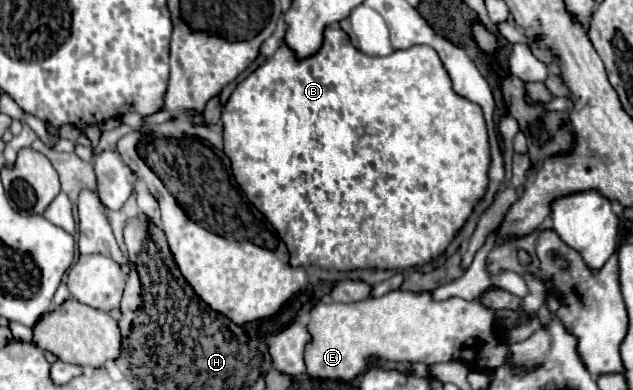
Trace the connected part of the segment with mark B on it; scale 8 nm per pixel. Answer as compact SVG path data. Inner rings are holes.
M326 28L324 44L318 54L296 60L294 52L286 46L280 46L276 54L256 68L244 82L232 92L226 110L222 114L224 122L224 152L232 160L232 174L238 186L246 192L248 200L266 216L274 226L278 236L284 240L290 252L292 266L318 266L326 270L360 270L360 268L378 268L378 270L398 270L410 266L426 266L442 256L448 244L466 224L474 206L484 198L488 186L488 168L490 168L490 144L486 134L486 122L482 108L456 96L452 90L450 76L436 54L428 46L412 46L408 50L396 50L390 56L364 56L350 42L350 36L340 28Z

